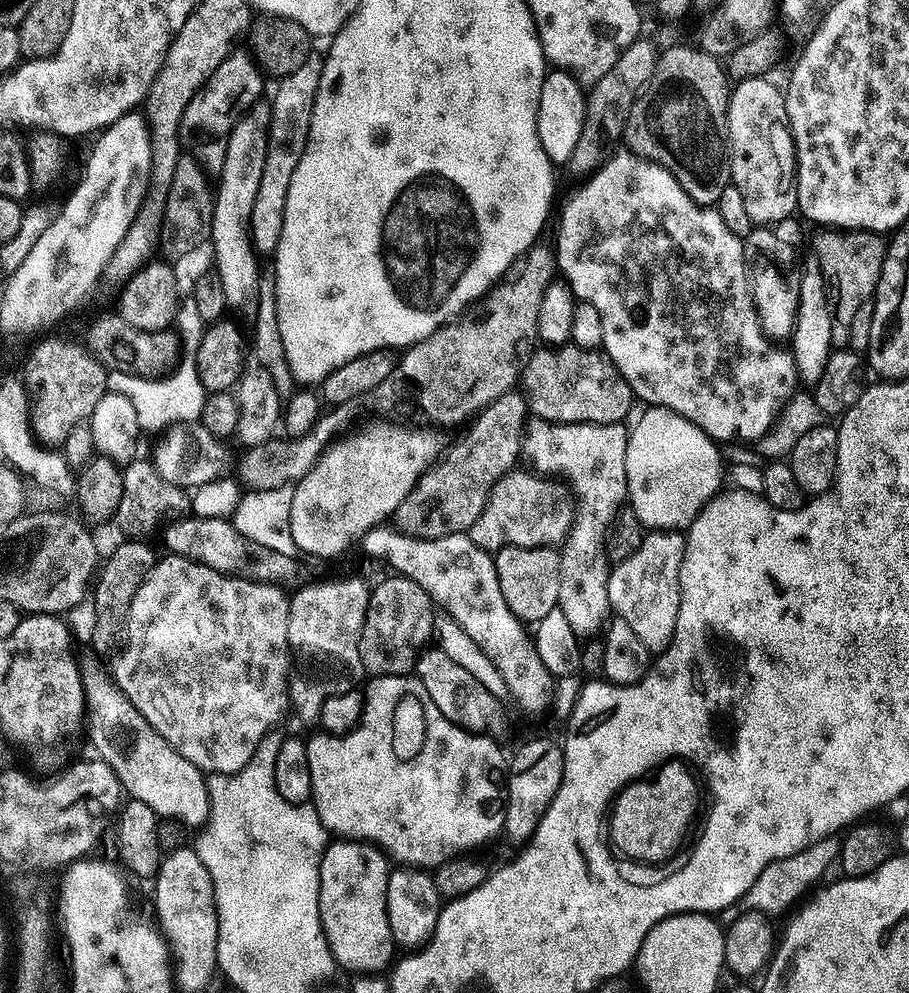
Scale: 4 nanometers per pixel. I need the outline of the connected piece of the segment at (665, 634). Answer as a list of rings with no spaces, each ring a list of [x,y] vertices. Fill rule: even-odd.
[[[652,530],[642,546],[628,560],[615,565],[608,573],[608,593],[613,613],[642,641],[650,654],[659,654],[672,645],[680,605],[680,567],[684,557],[685,533]]]

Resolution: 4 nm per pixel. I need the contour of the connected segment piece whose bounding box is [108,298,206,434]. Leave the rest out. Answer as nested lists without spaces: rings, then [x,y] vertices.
[[[188,298],[181,303],[177,314],[175,327],[178,329],[183,356],[179,364],[167,376],[147,380],[134,374],[108,372],[108,391],[122,394],[122,398],[130,398],[134,410],[138,414],[138,422],[145,433],[159,433],[161,430],[179,422],[196,422],[200,419],[200,411],[204,405],[205,391],[198,378],[196,369],[196,351],[204,337],[206,321],[198,314],[198,306],[194,306]]]

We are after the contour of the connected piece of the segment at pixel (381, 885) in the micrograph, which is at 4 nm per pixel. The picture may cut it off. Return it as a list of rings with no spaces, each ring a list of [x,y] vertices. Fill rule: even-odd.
[[[336,838],[325,847],[318,890],[320,925],[332,956],[343,971],[345,968],[351,974],[380,974],[393,963],[394,945],[386,914],[389,871],[388,857],[374,844]]]

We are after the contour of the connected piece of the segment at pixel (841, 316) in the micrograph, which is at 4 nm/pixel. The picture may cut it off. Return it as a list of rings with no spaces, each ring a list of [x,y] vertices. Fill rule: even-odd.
[[[820,230],[816,236],[814,258],[820,263],[820,273],[828,287],[828,298],[832,305],[832,342],[836,346],[847,345],[850,322],[854,322],[854,310],[862,302],[876,295],[878,278],[882,274],[886,240],[878,232],[857,230]]]

